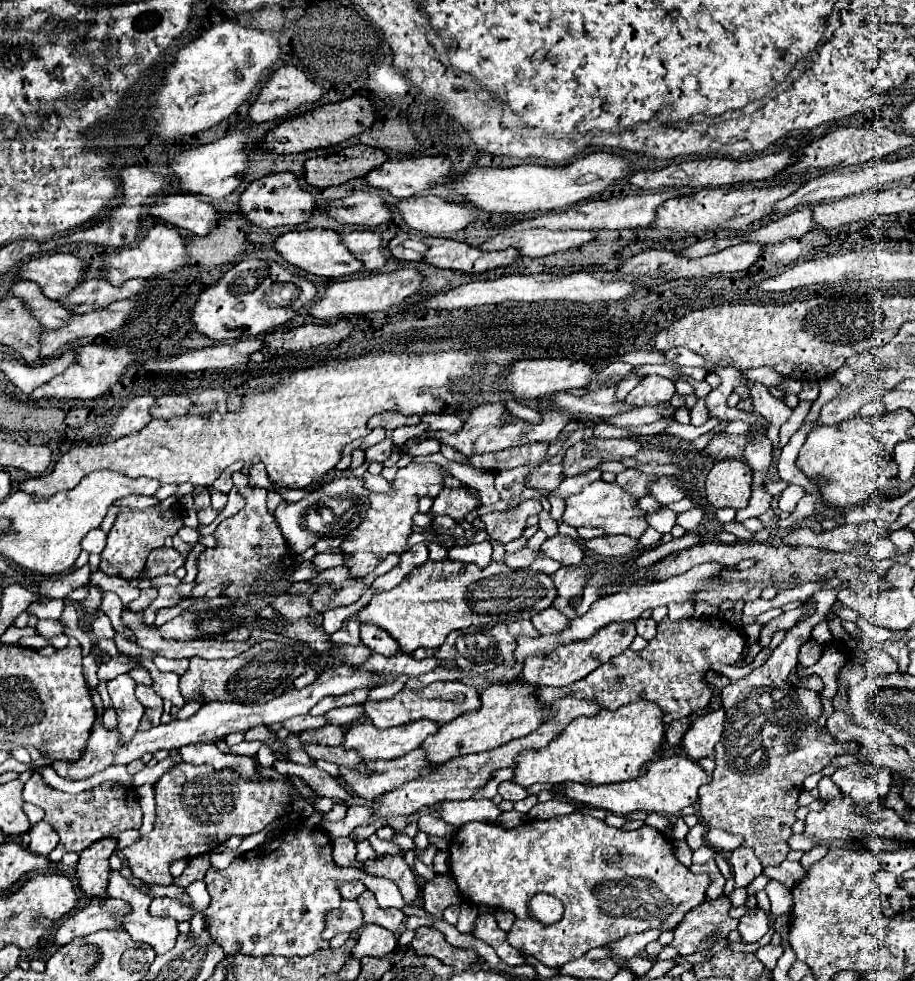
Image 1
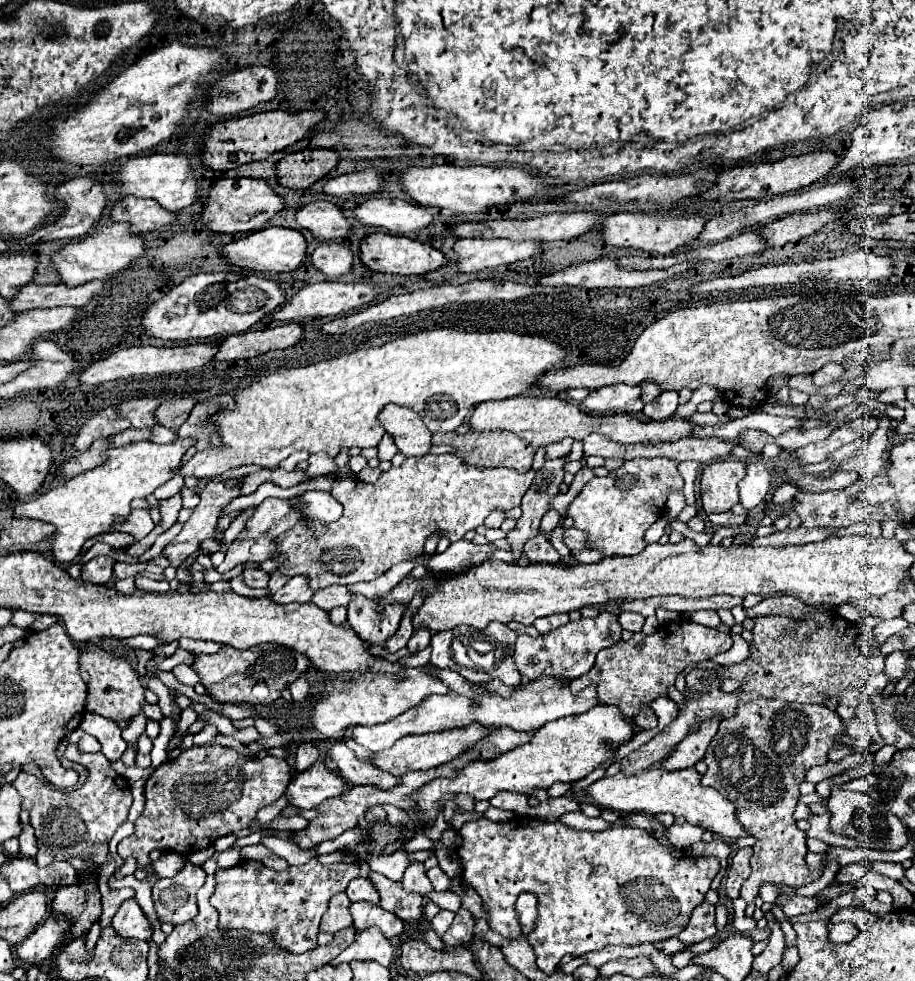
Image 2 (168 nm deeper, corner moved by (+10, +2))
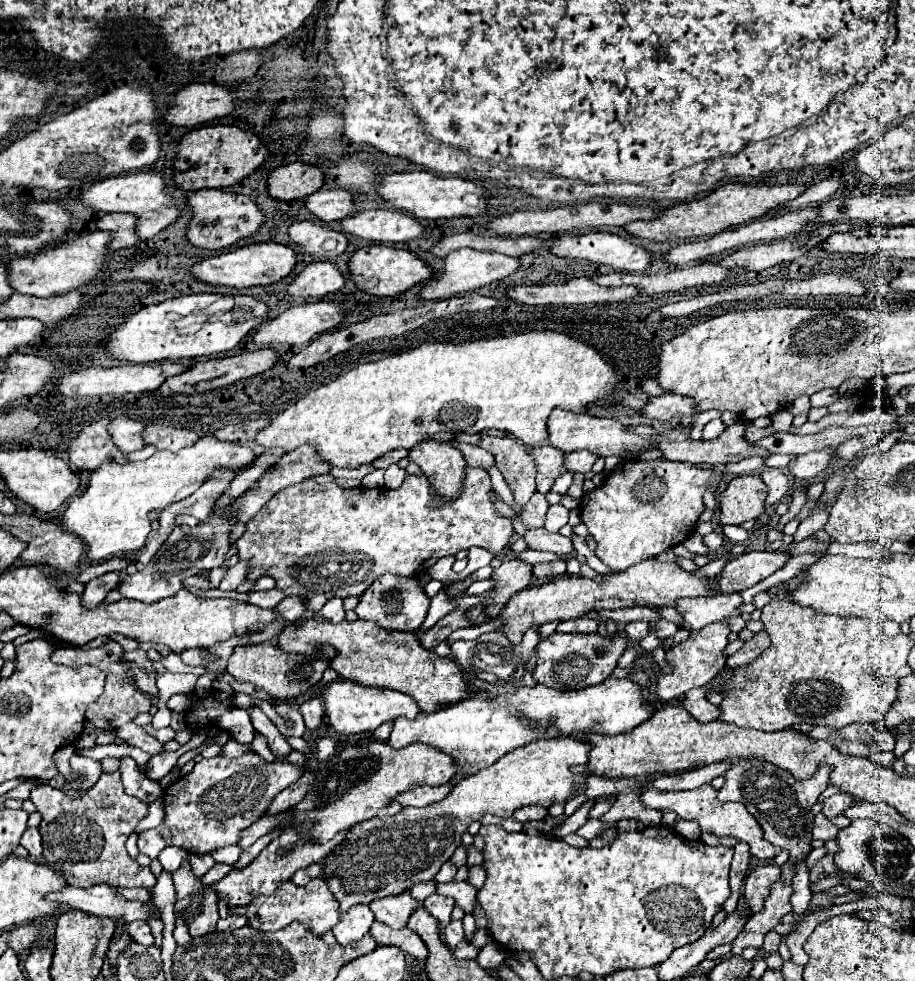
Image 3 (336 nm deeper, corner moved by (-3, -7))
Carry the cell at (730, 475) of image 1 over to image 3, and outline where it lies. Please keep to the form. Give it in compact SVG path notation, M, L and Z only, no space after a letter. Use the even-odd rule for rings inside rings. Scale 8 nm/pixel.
M742 475L728 483L720 501L720 523L740 525L750 519L758 519L764 513L766 485L758 475Z

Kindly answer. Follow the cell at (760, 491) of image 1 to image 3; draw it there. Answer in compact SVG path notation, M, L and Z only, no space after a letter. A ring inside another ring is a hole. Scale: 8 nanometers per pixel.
M764 469L760 473L762 481L768 487L768 497L766 497L766 507L776 505L782 501L782 497L788 493L790 489L790 481L786 477L786 473L782 469Z

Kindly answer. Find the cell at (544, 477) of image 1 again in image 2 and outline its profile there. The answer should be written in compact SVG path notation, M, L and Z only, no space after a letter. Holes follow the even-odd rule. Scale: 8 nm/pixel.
M427 454L423 458L407 458L399 468L389 468L381 474L381 478L375 484L367 484L361 480L337 480L331 494L341 500L343 504L343 516L337 522L321 524L321 522L297 522L291 530L283 532L277 538L279 554L287 554L287 562L281 566L281 572L287 576L305 574L309 576L309 584L313 590L327 588L331 584L355 584L361 580L375 580L381 574L385 574L391 566L413 560L423 552L425 540L435 532L437 528L441 534L457 542L461 540L469 530L475 530L483 524L487 514L495 508L511 510L513 506L521 504L523 494L531 486L531 480L535 476L535 470L527 470L525 474L519 474L509 468L473 468L463 464L459 458L451 454L433 456Z

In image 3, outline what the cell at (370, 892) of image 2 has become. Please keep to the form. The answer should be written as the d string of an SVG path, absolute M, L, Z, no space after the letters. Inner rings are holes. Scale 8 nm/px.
M402 893L400 897L384 897L380 901L372 901L370 905L376 915L376 921L392 929L404 929L410 915L420 907L424 907L424 903L416 901L410 893Z

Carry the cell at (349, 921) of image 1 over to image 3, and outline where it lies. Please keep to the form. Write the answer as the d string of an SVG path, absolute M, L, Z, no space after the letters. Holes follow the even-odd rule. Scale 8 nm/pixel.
M354 905L352 909L348 909L348 913L344 913L340 917L340 921L332 929L332 933L340 945L348 945L352 941L362 939L368 933L372 923L374 923L374 913L370 911L370 907Z

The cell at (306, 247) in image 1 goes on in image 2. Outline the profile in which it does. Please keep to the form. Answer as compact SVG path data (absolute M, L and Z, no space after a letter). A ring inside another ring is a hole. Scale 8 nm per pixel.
M263 228L251 236L231 242L223 248L225 258L241 268L251 268L259 272L295 272L305 266L307 260L307 242L299 230L291 228Z

